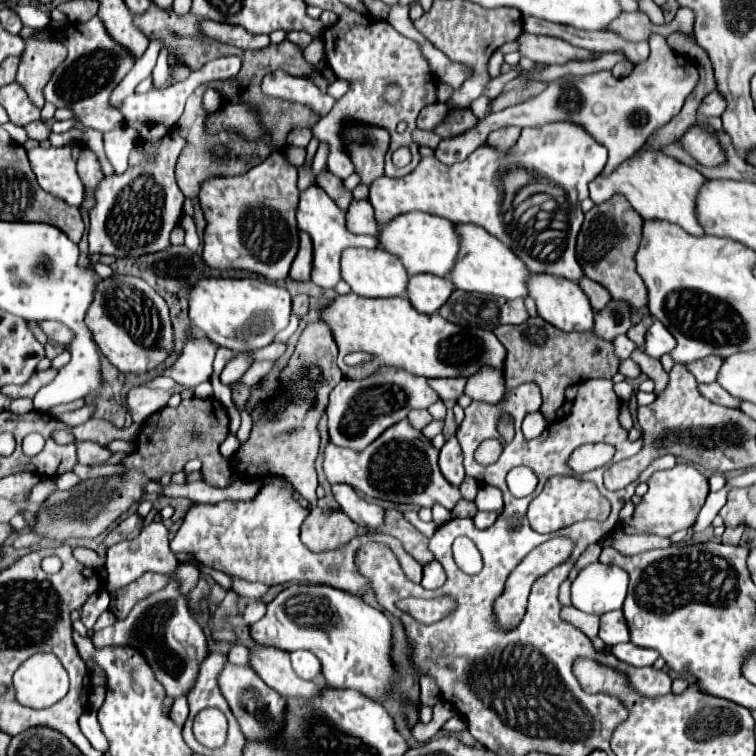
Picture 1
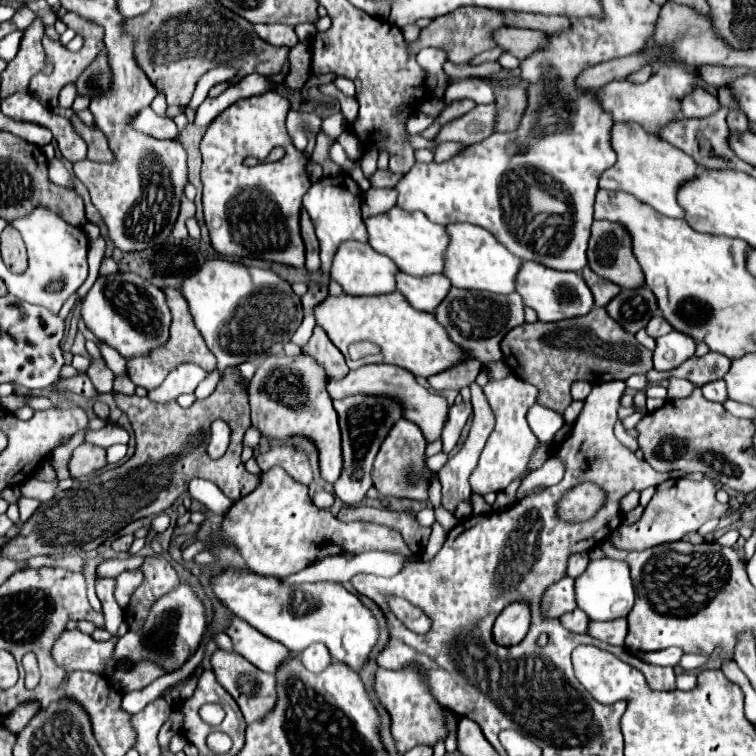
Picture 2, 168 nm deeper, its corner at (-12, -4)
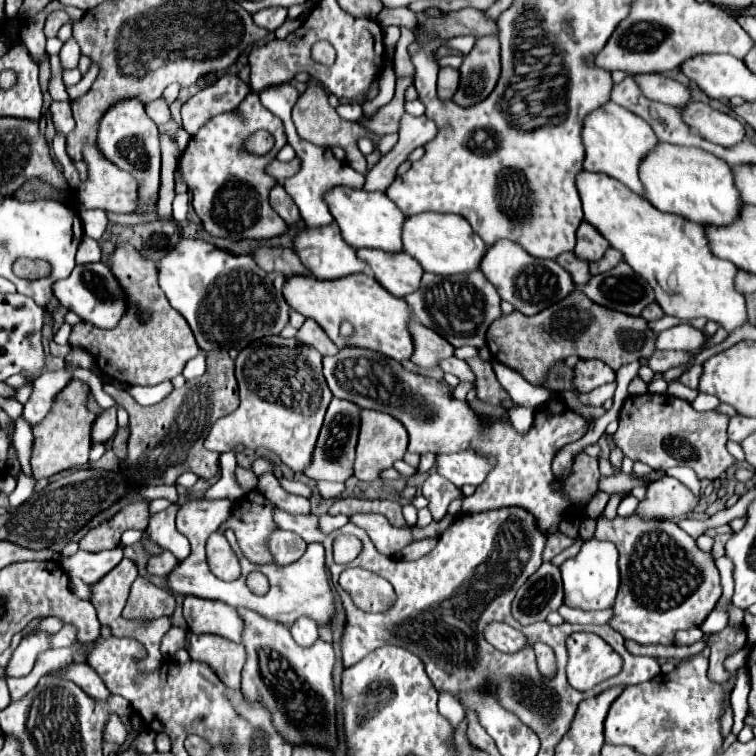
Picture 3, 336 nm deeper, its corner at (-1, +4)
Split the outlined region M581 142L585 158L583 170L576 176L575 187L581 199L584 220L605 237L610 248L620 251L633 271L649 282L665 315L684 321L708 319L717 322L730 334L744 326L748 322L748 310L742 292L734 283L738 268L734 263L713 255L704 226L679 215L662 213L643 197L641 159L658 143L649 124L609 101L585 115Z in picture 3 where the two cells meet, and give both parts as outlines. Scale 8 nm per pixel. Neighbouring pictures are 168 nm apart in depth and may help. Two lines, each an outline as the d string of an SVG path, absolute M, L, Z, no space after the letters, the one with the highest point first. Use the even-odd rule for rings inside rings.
M609 101L585 115L581 128L581 142L585 149L583 170L610 175L629 187L637 196L644 196L640 180L641 159L649 154L658 140L651 127L641 117Z
M581 170L576 176L575 187L581 199L584 220L593 225L608 241L610 248L623 255L633 271L649 282L655 293L656 302L665 315L679 320L704 318L717 322L722 330L732 331L748 322L748 310L742 292L734 283L738 268L726 259L719 259L709 249L704 226L688 221L679 215L662 213L655 209L646 198L637 196L624 183L610 175Z

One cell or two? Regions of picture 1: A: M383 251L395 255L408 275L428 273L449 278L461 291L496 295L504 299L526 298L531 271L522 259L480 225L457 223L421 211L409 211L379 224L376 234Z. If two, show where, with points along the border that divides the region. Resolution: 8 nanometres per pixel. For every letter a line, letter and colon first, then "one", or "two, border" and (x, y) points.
A: two, border (454, 224), (459, 248), (455, 261), (447, 273), (447, 277)

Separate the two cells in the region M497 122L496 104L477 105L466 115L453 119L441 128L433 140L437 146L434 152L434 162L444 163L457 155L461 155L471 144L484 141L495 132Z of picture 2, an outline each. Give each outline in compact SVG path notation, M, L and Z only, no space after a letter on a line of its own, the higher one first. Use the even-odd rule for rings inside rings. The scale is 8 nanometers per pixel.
M496 104L477 105L466 115L453 119L441 128L438 136L433 140L435 144L457 142L471 146L484 141L495 132L497 122Z
M445 142L437 144L434 152L434 162L444 163L444 161L449 161L457 155L461 155L469 145L457 143L457 142Z

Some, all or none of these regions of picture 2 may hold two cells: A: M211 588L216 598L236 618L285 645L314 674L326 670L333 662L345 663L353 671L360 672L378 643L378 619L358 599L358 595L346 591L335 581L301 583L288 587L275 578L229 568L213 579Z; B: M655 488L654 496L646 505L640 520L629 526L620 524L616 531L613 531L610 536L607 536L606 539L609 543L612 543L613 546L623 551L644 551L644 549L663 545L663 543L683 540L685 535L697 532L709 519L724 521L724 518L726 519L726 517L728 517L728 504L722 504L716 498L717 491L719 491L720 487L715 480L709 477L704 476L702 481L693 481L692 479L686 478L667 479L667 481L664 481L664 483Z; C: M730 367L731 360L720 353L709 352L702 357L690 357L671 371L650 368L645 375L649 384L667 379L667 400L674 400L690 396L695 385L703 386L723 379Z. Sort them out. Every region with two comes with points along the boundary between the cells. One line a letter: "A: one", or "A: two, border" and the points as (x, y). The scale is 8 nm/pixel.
A: two, border (298, 655), (310, 644), (321, 642), (327, 648), (332, 662)
B: one
C: two, border (667, 380), (672, 375), (675, 375), (685, 378), (694, 385)

